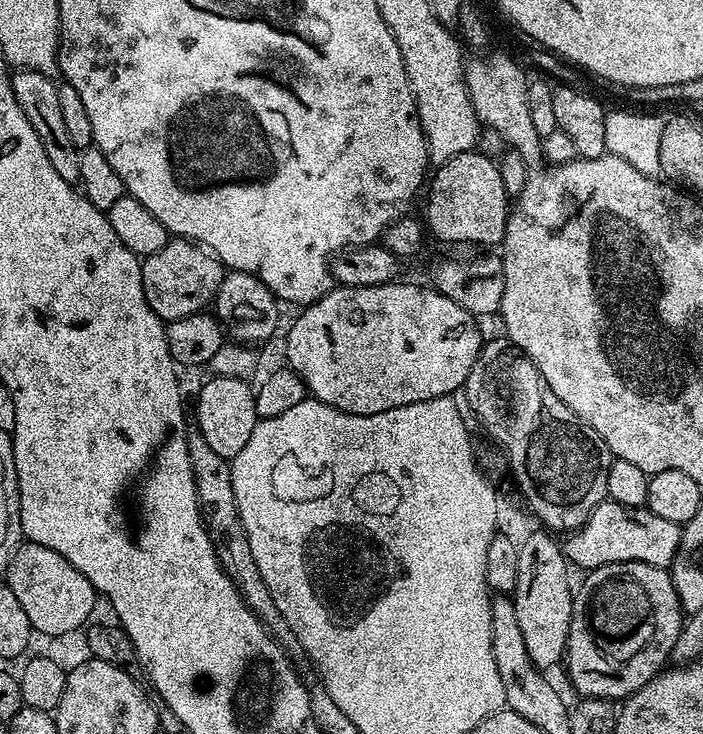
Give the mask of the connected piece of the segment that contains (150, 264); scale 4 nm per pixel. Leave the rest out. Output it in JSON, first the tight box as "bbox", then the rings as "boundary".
{"bbox":[140,238,226,322],"boundary":[[[179,238],[169,239],[158,254],[143,257],[140,269],[146,302],[162,322],[205,311],[215,301],[218,286],[226,275],[224,265],[207,248]]]}

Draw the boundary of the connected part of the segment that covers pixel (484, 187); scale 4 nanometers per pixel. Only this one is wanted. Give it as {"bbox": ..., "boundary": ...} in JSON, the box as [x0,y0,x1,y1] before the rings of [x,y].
{"bbox":[426,150,510,246],"boundary":[[[480,150],[463,152],[439,165],[430,180],[427,192],[426,218],[429,233],[444,242],[478,242],[486,246],[501,245],[504,241],[505,226],[508,222],[510,197],[505,192],[504,180],[497,161],[480,153]]]}

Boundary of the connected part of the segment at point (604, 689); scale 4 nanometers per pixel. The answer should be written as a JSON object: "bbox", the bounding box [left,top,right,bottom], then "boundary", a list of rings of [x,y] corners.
{"bbox":[568,562,686,702],"boundary":[[[618,562],[593,568],[574,592],[570,634],[568,635],[568,680],[580,698],[598,698],[623,702],[650,682],[669,663],[674,642],[678,642],[686,613],[680,607],[678,590],[674,588],[668,568],[650,566],[646,562]]]}

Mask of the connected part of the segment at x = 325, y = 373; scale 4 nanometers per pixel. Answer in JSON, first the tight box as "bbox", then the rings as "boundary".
{"bbox":[285,282,482,416],"boundary":[[[393,282],[391,284],[379,284],[378,286],[366,286],[365,288],[336,286],[333,287],[332,291],[325,294],[321,300],[316,300],[307,305],[297,315],[285,338],[287,367],[297,372],[302,378],[307,395],[311,399],[321,400],[323,404],[329,404],[343,412],[369,416],[370,414],[382,414],[382,410],[394,410],[398,406],[410,406],[418,402],[426,402],[430,398],[452,396],[463,389],[466,378],[470,374],[482,347],[480,328],[476,325],[479,324],[477,317],[471,316],[466,310],[462,310],[462,306],[458,306],[458,302],[446,298],[431,286],[423,288],[420,284],[400,283]]]}

